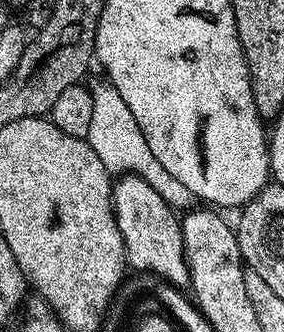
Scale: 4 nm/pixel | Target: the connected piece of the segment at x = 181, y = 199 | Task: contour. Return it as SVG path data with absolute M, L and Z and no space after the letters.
M108 79L100 80L89 85L93 102L91 131L87 140L89 146L95 151L95 155L99 155L103 167L107 167L110 174L113 175L142 177L151 187L155 187L155 191L159 191L159 195L163 195L163 199L174 211L188 211L194 208L193 193L187 191L187 187L183 187L183 183L179 183L179 179L175 179L175 175L171 175L171 171L167 171L163 167L163 163L159 163L159 159L155 159L151 147L147 147L147 143L135 123L135 115L131 115L127 103L123 103L123 95L119 95L119 91L115 91L115 87Z

